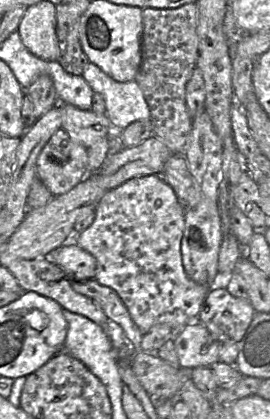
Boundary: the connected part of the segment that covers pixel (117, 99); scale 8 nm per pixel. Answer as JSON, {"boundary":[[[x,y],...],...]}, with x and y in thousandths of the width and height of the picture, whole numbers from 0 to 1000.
{"boundary":[[[344,150],[319,155],[304,184],[348,222],[381,227],[389,274],[422,313],[448,313],[496,289],[556,284],[548,248],[500,191],[437,196]]]}

